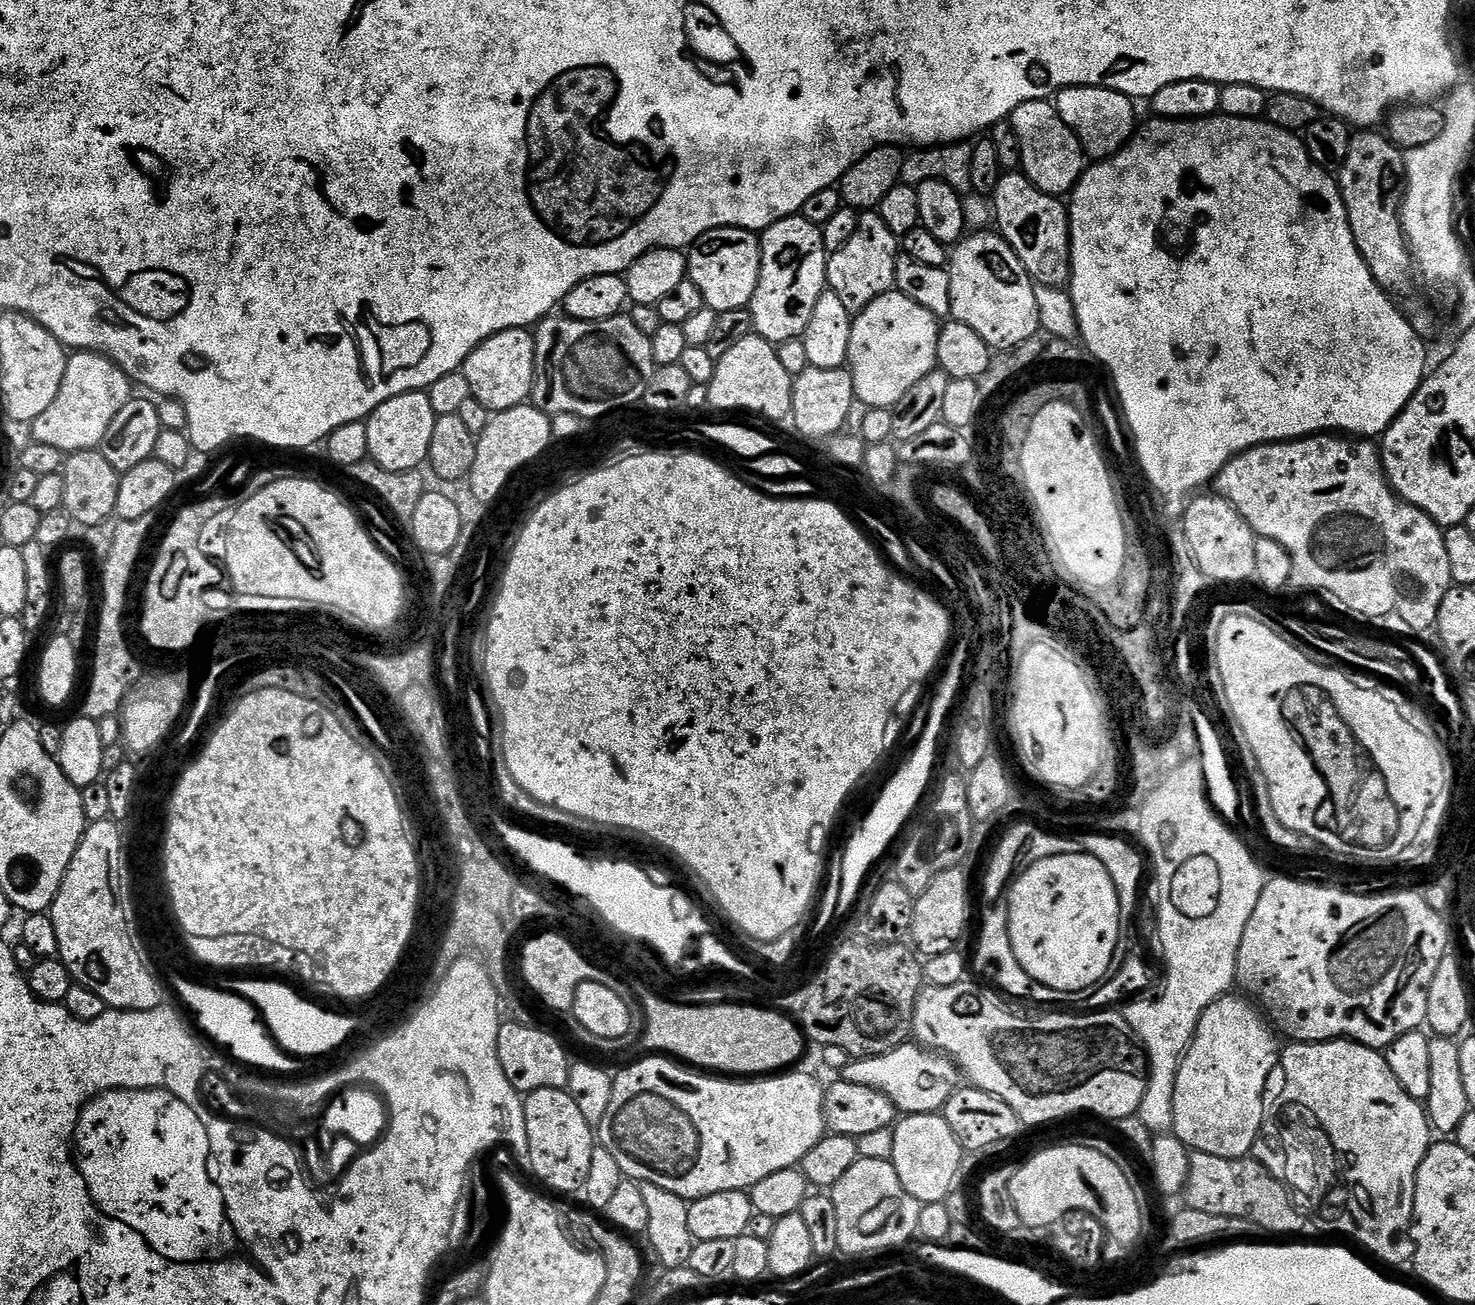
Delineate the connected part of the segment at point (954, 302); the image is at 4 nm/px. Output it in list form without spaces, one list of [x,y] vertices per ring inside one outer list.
[[[976,230],[965,235],[964,239],[951,249],[946,267],[950,274],[951,319],[970,326],[970,330],[974,330],[978,338],[982,338],[982,342],[986,342],[989,348],[996,352],[1005,352],[1014,346],[1022,346],[1026,338],[1034,338],[1034,334],[1041,331],[1036,297],[1037,285],[1022,266],[1018,254],[1014,254],[1014,250],[1003,236],[992,230]]]

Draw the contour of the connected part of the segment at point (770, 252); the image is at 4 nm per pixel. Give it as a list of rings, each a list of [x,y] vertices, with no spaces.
[[[799,214],[787,216],[764,229],[760,236],[760,277],[750,305],[755,335],[774,345],[786,342],[790,338],[803,337],[810,322],[810,314],[814,314],[814,305],[826,291],[829,255],[824,248],[824,233],[821,225],[806,222],[804,216]]]

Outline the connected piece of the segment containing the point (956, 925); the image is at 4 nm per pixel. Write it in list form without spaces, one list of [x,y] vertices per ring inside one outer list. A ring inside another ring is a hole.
[[[959,866],[940,872],[930,882],[930,886],[922,895],[915,897],[916,905],[914,906],[914,918],[912,919],[912,931],[910,933],[911,943],[915,951],[921,957],[927,958],[934,954],[946,954],[946,950],[956,948],[959,940],[963,938],[964,931],[968,928],[968,919],[974,916],[974,888],[968,885],[967,867]]]

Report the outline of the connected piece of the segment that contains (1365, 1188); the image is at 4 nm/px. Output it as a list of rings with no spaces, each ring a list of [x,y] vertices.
[[[1322,1040],[1319,1042],[1288,1042],[1283,1045],[1280,1053],[1279,1071],[1284,1071],[1284,1093],[1281,1094],[1280,1113],[1276,1120],[1280,1123],[1280,1130],[1283,1134],[1280,1148],[1284,1151],[1284,1172],[1283,1179],[1287,1187],[1297,1197],[1305,1196],[1310,1203],[1316,1207],[1320,1215],[1320,1224],[1328,1232],[1337,1232],[1341,1238],[1353,1240],[1358,1238],[1364,1240],[1364,1244],[1372,1244],[1372,1240],[1412,1240],[1412,1215],[1414,1214],[1414,1190],[1418,1170],[1426,1158],[1428,1149],[1434,1143],[1434,1129],[1428,1123],[1428,1113],[1421,1101],[1410,1098],[1398,1078],[1390,1071],[1383,1051],[1375,1048],[1368,1048],[1365,1044],[1357,1044],[1355,1040]]]

